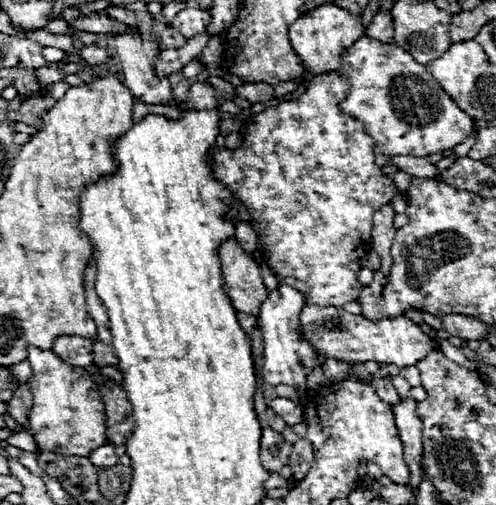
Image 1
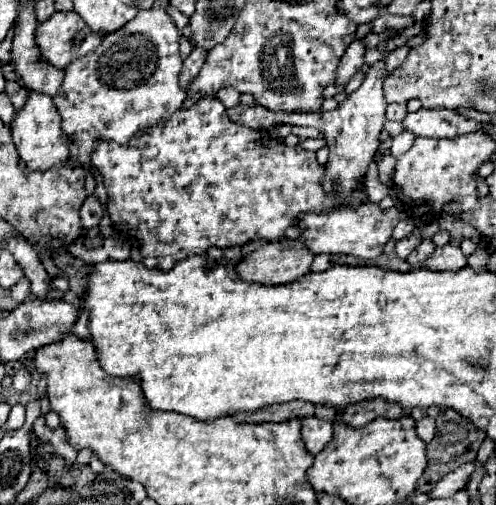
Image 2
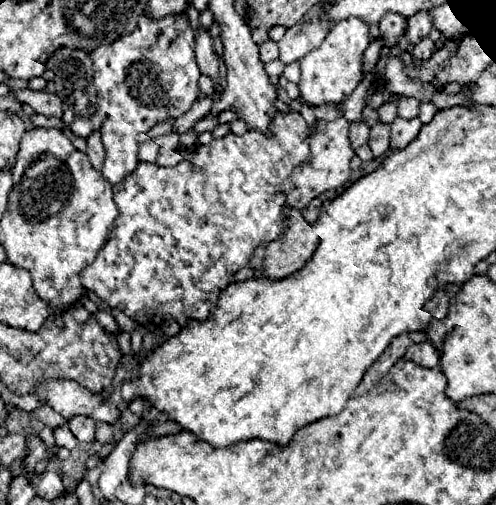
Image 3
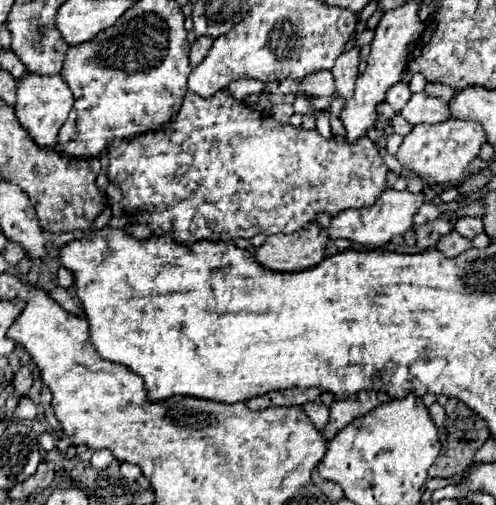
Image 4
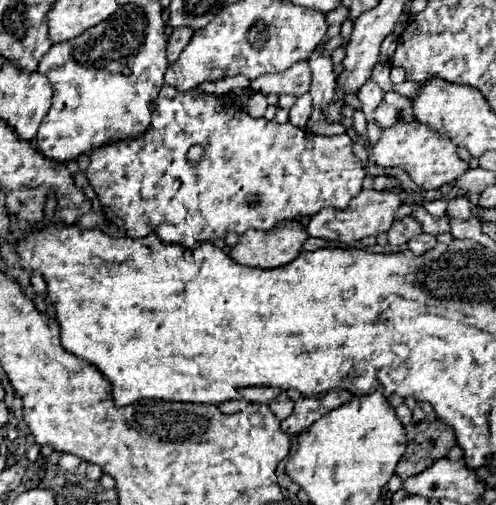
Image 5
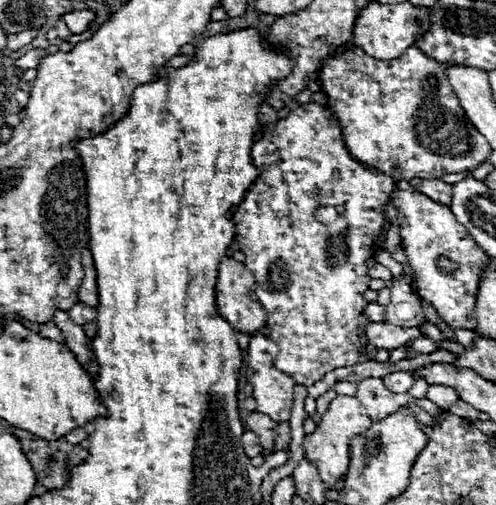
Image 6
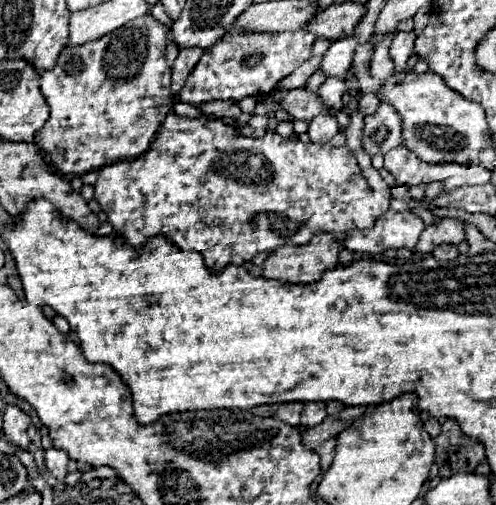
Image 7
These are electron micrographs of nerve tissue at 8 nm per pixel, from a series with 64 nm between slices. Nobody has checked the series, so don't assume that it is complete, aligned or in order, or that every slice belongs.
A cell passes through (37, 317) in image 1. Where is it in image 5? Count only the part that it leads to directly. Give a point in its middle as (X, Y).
(181, 469)

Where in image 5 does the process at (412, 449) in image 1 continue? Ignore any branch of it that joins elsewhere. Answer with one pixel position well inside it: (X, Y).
(394, 108)

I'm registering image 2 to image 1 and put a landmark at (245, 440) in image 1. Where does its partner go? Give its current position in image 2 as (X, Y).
(432, 288)

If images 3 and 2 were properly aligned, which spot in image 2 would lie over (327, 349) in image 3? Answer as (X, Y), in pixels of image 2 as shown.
(244, 365)

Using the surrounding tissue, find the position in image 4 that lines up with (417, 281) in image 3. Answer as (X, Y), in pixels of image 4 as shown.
(370, 368)

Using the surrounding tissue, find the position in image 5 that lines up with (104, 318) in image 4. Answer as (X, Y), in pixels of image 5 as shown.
(78, 319)

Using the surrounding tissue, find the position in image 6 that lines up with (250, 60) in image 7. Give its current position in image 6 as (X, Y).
(443, 257)

